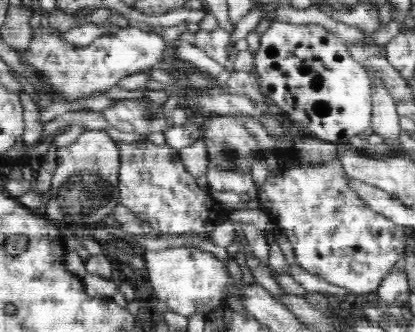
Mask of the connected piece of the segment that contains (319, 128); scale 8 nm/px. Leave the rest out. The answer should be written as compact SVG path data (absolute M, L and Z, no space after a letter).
M278 19L266 30L260 41L260 49L254 55L254 73L260 91L274 104L276 111L288 116L307 135L334 145L346 144L352 136L359 135L371 126L373 82L369 72L352 59L352 54L348 51L348 42L318 24L296 26L288 22L284 24Z

